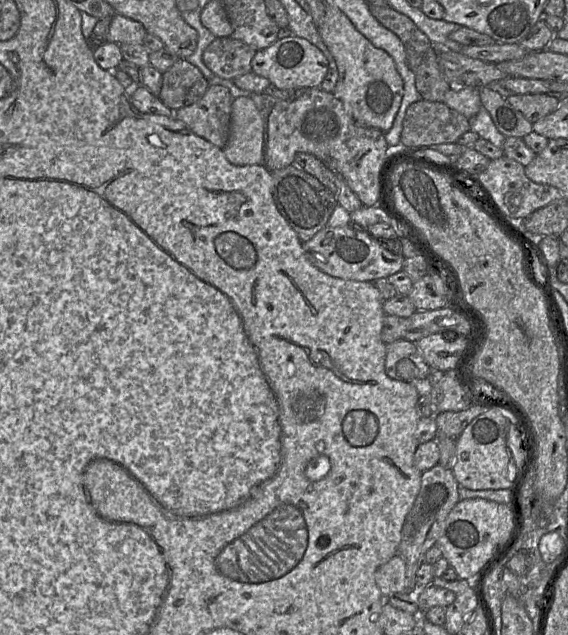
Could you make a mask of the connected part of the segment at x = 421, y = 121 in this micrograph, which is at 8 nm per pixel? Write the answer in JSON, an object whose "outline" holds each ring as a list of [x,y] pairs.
{"outline":[[[419,100],[406,110],[400,142],[409,148],[456,143],[470,130],[469,120],[443,102]]]}

